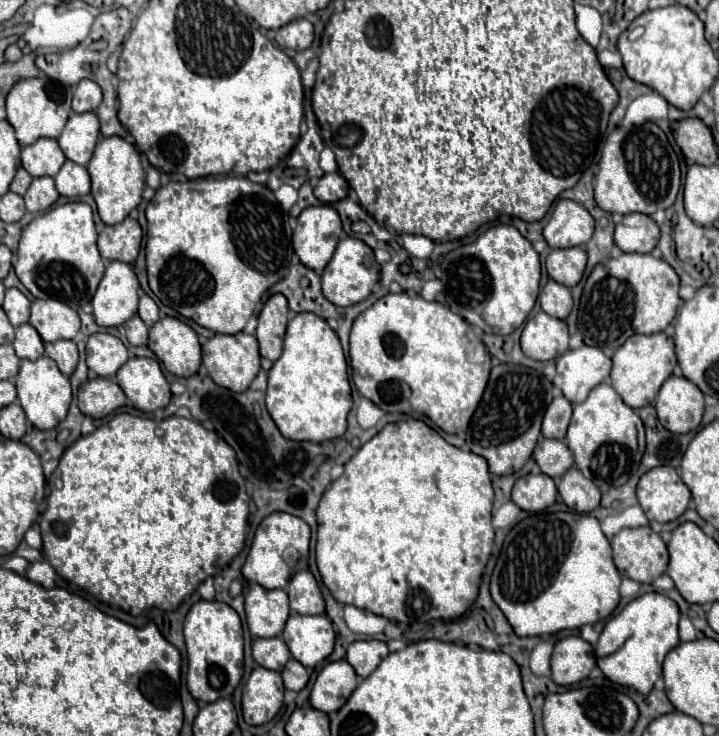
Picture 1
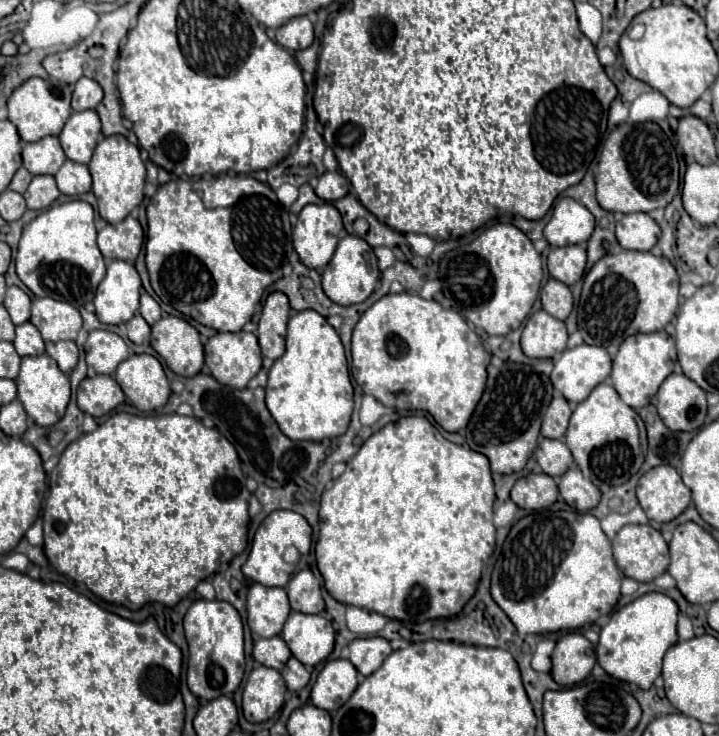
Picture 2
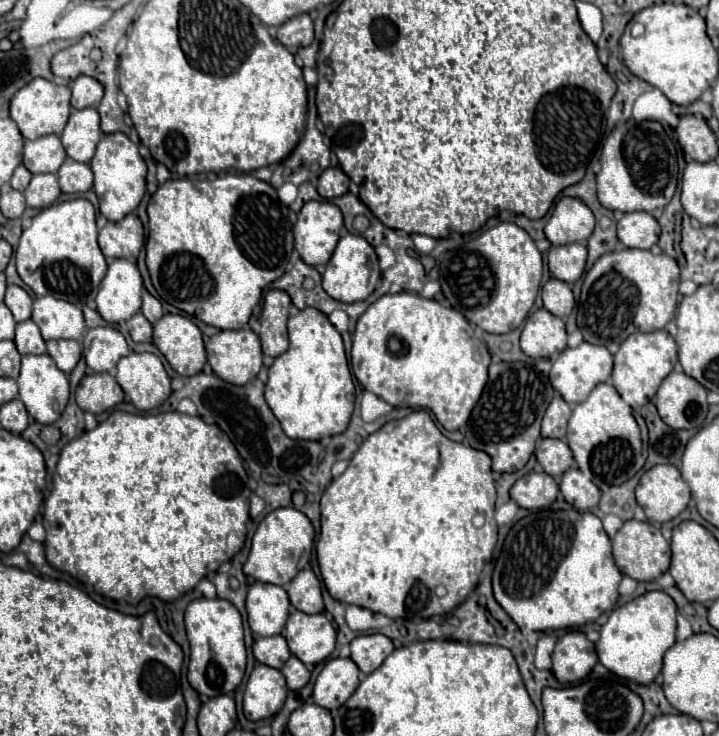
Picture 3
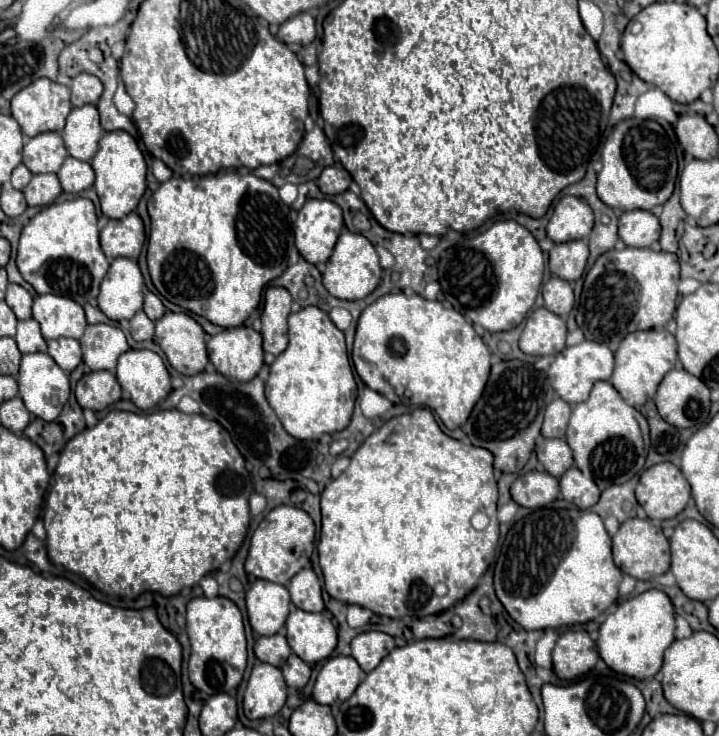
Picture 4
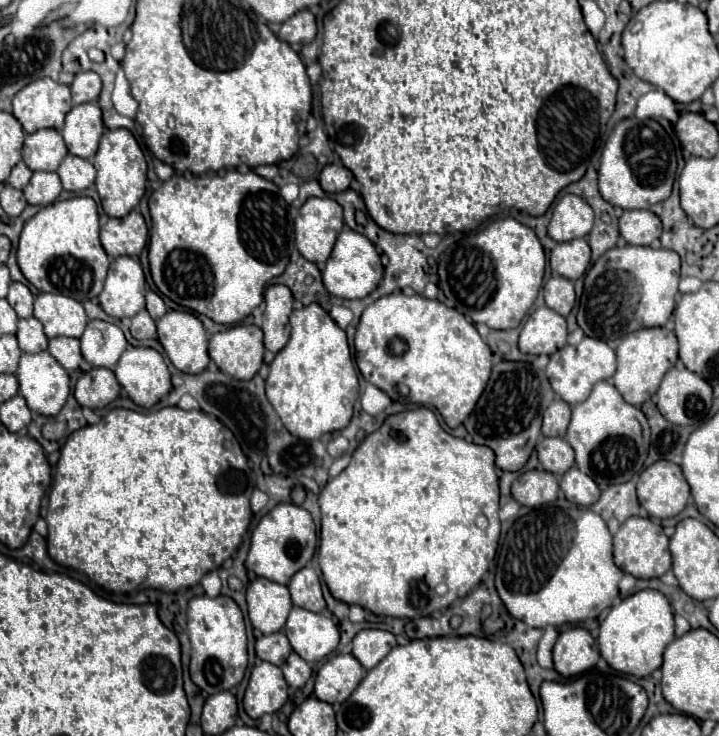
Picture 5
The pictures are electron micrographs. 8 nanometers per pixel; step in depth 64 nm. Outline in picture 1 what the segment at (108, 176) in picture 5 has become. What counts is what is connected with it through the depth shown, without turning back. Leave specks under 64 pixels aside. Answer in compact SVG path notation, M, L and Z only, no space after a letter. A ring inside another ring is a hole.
M118 136L102 138L88 162L88 174L92 178L92 196L98 206L98 214L104 224L118 224L122 222L142 200L144 190L144 170L140 162L140 154L128 142Z

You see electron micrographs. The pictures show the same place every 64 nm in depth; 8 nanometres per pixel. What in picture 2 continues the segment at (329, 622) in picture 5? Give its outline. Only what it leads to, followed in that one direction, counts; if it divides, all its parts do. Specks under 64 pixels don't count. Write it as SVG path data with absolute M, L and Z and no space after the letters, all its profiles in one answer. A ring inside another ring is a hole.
M292 612L282 630L292 656L304 666L316 666L328 658L334 648L334 634L334 626L328 618L302 612Z

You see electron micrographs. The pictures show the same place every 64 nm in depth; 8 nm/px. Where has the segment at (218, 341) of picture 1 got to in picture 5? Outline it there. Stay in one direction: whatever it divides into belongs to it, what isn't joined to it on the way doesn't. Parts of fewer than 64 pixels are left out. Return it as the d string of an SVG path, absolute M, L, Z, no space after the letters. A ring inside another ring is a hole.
M236 324L209 337L212 362L236 380L250 380L263 364L263 332L256 326Z

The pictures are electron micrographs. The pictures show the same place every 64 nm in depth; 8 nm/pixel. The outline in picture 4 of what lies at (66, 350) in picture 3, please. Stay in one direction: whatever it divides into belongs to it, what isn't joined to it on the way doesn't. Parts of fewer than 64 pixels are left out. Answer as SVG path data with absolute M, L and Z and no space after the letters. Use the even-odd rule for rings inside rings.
M56 338L56 340L48 340L48 354L56 360L56 364L60 368L64 368L66 372L72 372L80 360L82 360L82 350L80 350L80 342L74 338Z

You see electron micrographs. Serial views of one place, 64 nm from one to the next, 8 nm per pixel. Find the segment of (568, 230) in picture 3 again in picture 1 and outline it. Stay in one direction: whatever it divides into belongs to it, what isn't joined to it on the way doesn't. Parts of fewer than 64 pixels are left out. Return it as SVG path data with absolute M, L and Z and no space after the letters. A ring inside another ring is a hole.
M558 200L550 222L544 228L544 240L550 248L584 246L594 234L594 220L588 210L574 200Z

